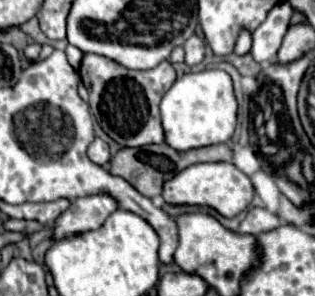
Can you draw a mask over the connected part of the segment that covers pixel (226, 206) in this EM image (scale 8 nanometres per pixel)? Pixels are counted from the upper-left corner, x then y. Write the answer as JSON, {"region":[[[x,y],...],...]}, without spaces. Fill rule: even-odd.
{"region":[[[196,163],[168,179],[162,187],[162,197],[170,205],[206,205],[224,217],[234,217],[252,203],[254,187],[232,163]]]}

